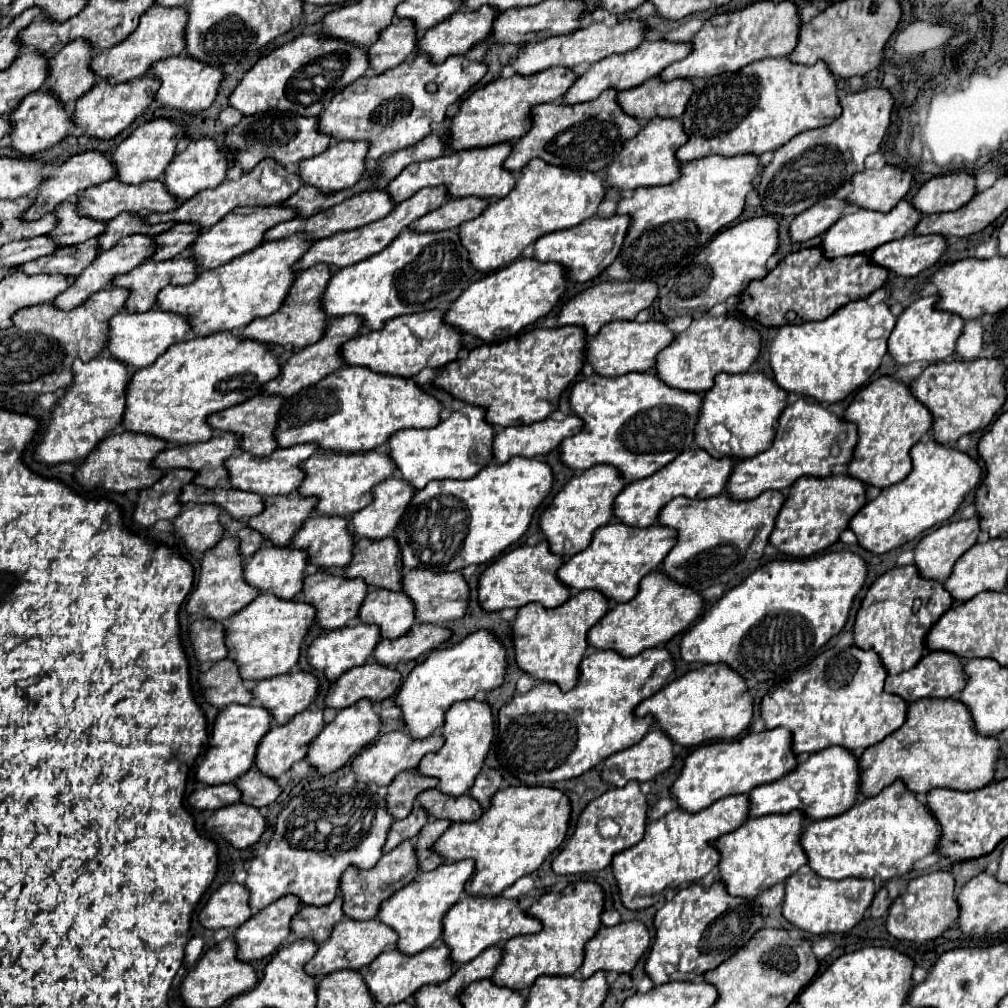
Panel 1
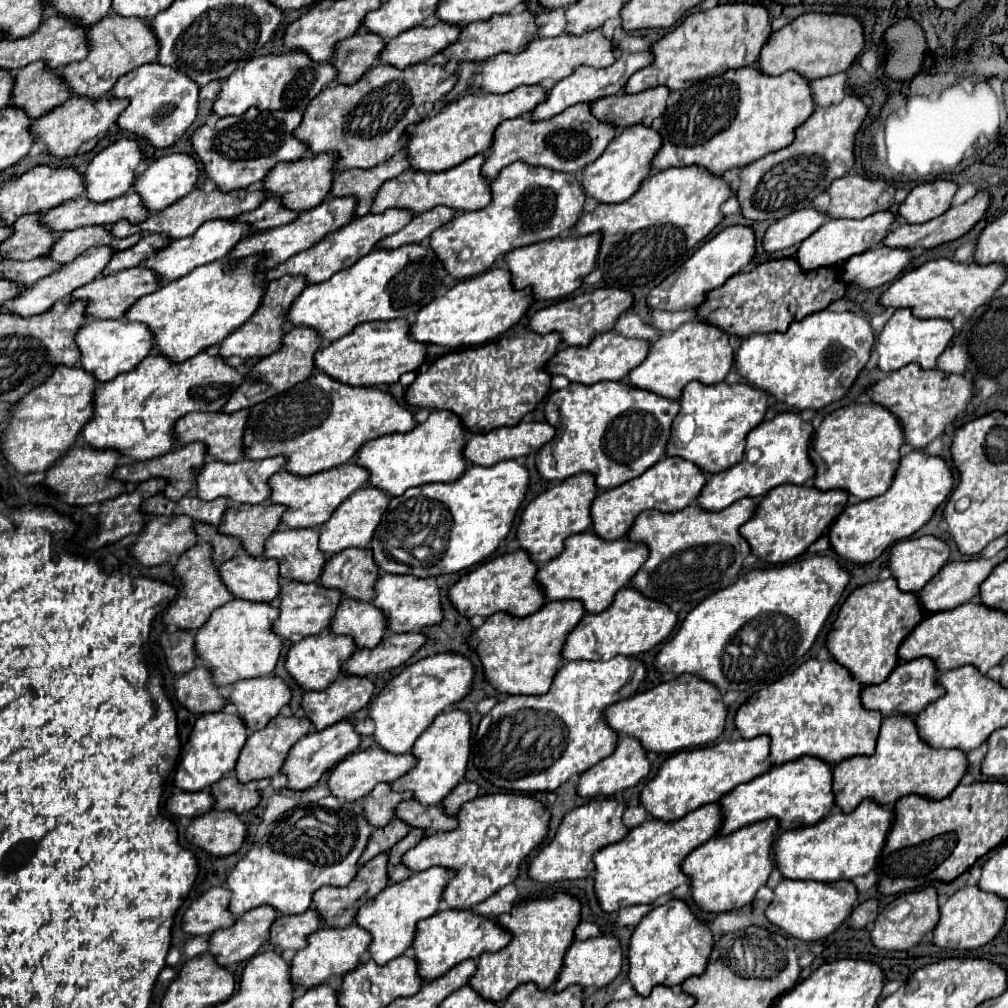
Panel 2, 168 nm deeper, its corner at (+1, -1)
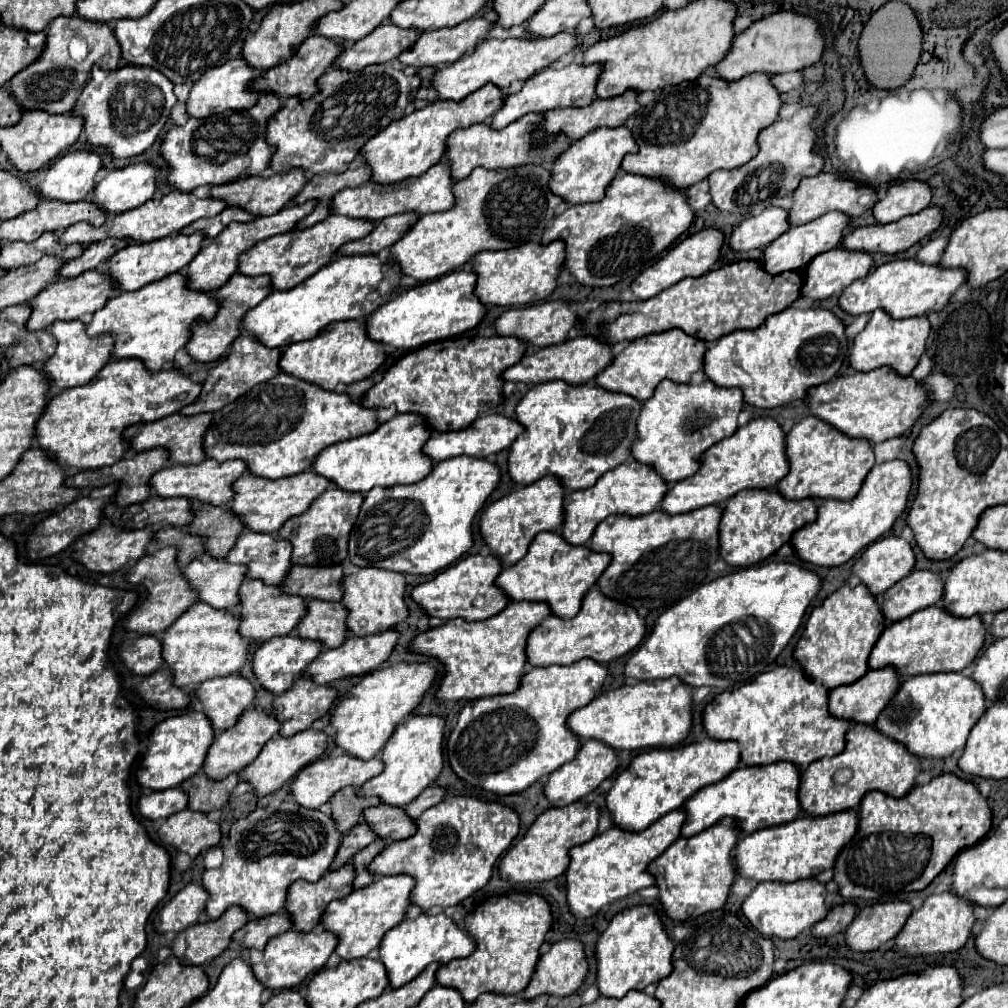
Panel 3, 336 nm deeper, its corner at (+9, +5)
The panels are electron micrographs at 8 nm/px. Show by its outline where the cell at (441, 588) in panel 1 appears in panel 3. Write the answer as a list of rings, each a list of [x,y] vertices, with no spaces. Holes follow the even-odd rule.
[[[368,567],[368,569],[360,569],[354,575],[346,575],[342,603],[346,605],[346,609],[350,613],[348,621],[346,621],[350,633],[364,637],[364,635],[388,631],[394,625],[406,621],[410,611],[406,607],[404,593],[406,593],[406,577],[398,575],[398,573],[378,571],[376,567]]]

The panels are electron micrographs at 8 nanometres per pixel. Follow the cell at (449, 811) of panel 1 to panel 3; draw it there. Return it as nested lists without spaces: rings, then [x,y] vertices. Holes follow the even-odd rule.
[[[386,803],[366,809],[364,821],[370,823],[372,831],[382,839],[400,841],[416,831],[416,821],[410,819],[402,807],[390,807]]]

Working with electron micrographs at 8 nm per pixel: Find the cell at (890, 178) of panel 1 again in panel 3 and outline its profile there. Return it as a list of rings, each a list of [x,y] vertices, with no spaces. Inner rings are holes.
[[[820,173],[816,177],[806,177],[800,181],[798,189],[794,191],[794,207],[790,209],[790,223],[802,225],[826,215],[828,211],[844,211],[850,217],[860,217],[864,211],[872,209],[876,201],[878,195],[872,187],[856,183],[854,179],[848,177],[840,177],[836,173]]]

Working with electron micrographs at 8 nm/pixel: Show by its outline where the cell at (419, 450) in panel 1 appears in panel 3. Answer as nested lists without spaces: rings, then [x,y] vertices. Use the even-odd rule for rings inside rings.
[[[402,413],[396,415],[392,421],[382,423],[372,433],[330,445],[318,455],[312,469],[318,475],[324,475],[332,483],[336,483],[344,491],[366,493],[372,487],[394,487],[414,483],[418,479],[424,479],[430,473],[430,467],[434,467],[434,461],[426,457],[422,451],[430,435],[432,427],[426,423],[422,415]]]

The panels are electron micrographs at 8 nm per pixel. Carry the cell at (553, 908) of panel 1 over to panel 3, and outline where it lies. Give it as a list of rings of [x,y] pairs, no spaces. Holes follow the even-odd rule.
[[[536,893],[524,897],[490,897],[466,917],[466,931],[476,939],[476,951],[442,965],[438,969],[438,985],[458,989],[466,1003],[474,1003],[486,991],[504,995],[522,993],[532,979],[532,971],[540,959],[540,947],[550,929],[552,907],[544,897]]]

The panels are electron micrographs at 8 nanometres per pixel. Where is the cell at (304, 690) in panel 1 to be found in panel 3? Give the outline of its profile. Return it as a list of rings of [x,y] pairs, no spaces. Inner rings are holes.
[[[228,675],[204,681],[198,687],[198,697],[214,729],[226,731],[238,723],[240,715],[250,705],[254,705],[256,689],[252,681],[242,675]]]

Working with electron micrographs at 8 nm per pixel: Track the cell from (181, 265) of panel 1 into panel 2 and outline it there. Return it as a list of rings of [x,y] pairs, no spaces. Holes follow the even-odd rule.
[[[138,265],[132,269],[124,269],[118,271],[114,275],[106,275],[106,277],[96,277],[94,281],[86,283],[82,289],[76,289],[74,293],[70,293],[72,301],[86,301],[86,309],[84,315],[86,317],[94,317],[94,319],[122,319],[124,311],[128,307],[132,307],[140,297],[154,293],[160,287],[158,277],[148,271],[146,267]]]

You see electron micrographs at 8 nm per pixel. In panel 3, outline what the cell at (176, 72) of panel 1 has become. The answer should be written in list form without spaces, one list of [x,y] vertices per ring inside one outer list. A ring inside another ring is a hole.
[[[94,65],[92,79],[86,83],[72,113],[84,117],[86,141],[106,147],[114,157],[134,157],[154,145],[176,101],[174,85],[160,71],[138,65],[104,71]]]

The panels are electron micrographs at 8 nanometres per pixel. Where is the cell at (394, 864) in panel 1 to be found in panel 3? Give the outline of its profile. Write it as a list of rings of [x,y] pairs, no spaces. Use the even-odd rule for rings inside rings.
[[[348,863],[336,871],[328,871],[318,883],[296,881],[288,889],[286,911],[298,931],[312,931],[322,921],[322,913],[334,899],[344,899],[354,891],[354,865]]]

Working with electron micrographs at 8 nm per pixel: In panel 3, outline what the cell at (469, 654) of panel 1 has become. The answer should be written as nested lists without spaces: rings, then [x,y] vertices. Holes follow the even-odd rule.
[[[396,663],[366,675],[334,707],[330,723],[336,727],[336,745],[360,759],[376,757],[386,745],[386,739],[390,739],[390,733],[394,733],[394,727],[420,705],[436,677],[438,671],[432,663]]]

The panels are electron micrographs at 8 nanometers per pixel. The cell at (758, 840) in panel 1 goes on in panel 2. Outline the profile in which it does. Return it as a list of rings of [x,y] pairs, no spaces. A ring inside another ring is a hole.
[[[764,819],[726,837],[712,837],[704,845],[696,847],[686,861],[682,861],[682,873],[690,877],[694,905],[704,913],[726,913],[750,903],[756,891],[766,885],[768,875],[774,871],[772,845],[776,831],[778,821]]]

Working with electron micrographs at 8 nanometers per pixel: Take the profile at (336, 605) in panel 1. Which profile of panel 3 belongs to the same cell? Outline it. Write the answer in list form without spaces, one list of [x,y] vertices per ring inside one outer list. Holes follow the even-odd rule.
[[[246,579],[240,587],[240,633],[252,641],[268,641],[278,635],[290,635],[294,627],[300,623],[302,615],[306,615],[306,599],[298,599],[298,595],[282,595],[282,587],[278,585],[266,585],[258,579]]]

